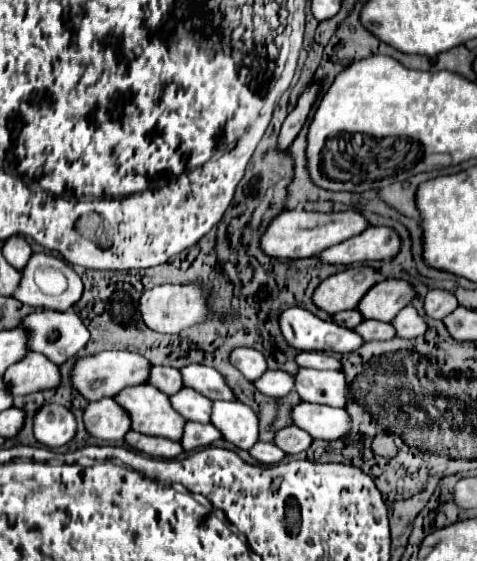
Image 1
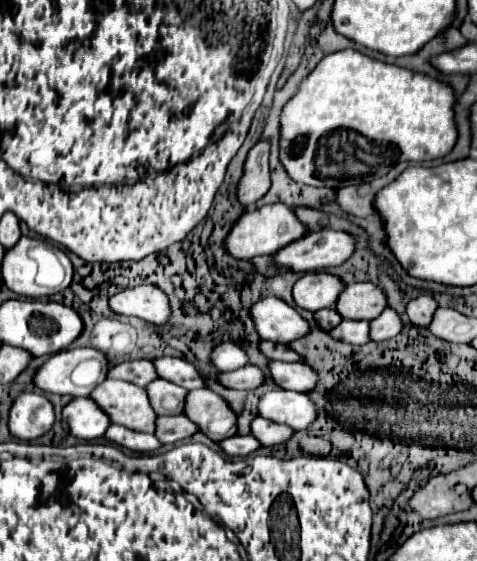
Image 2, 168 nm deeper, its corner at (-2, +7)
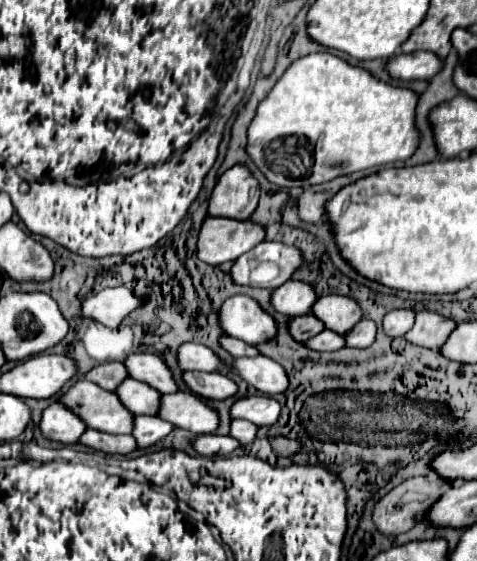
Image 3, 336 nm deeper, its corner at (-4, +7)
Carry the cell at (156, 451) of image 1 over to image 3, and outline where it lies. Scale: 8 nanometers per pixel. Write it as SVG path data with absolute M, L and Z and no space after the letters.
M95 429L83 431L83 435L81 435L81 439L77 439L77 443L91 447L95 451L107 453L107 455L127 455L137 449L137 443L131 435L109 435L109 433L101 433Z

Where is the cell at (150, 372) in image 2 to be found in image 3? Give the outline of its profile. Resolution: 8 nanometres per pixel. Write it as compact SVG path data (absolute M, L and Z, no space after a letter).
M103 363L93 367L89 373L85 373L85 379L103 387L105 391L115 391L115 387L127 379L127 371L123 363Z

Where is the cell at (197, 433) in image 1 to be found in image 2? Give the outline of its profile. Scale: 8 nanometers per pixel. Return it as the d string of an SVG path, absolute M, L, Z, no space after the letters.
M163 415L157 419L157 439L165 445L173 445L177 441L189 439L201 429L187 415Z

